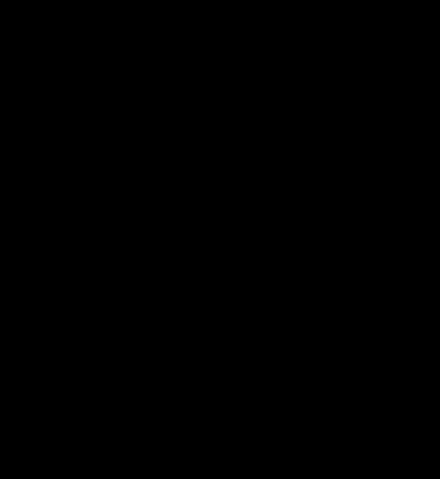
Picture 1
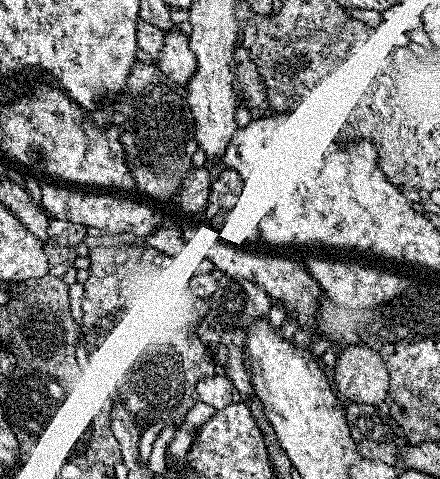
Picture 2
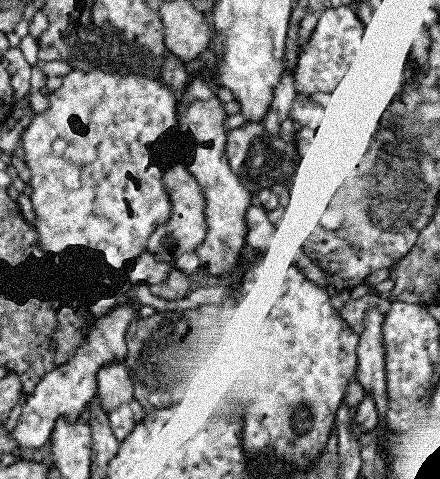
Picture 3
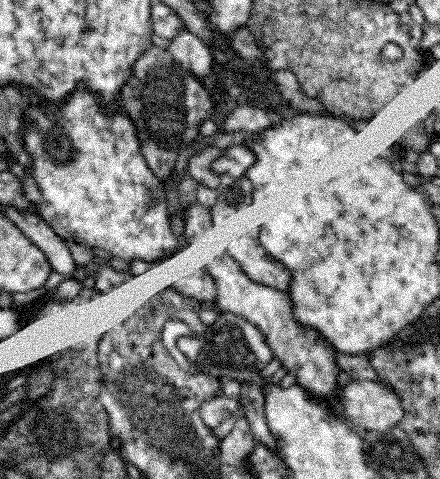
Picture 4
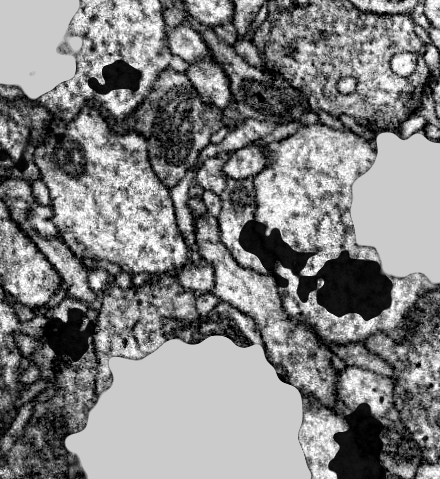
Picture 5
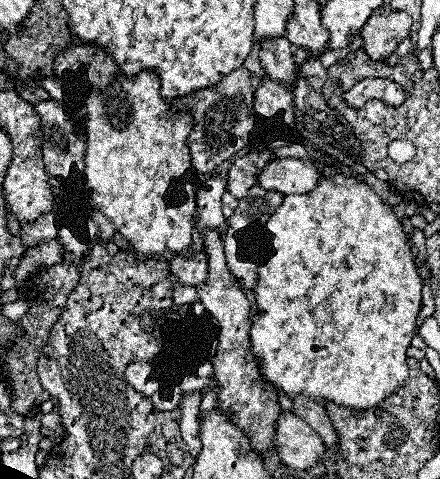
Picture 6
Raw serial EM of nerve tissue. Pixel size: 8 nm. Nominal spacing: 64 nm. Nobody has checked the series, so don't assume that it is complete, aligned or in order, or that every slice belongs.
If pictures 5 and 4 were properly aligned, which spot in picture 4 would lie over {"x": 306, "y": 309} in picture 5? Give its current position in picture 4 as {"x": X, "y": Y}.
{"x": 317, "y": 326}

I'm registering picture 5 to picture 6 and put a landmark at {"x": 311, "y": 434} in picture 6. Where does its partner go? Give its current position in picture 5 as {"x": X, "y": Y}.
{"x": 381, "y": 382}

